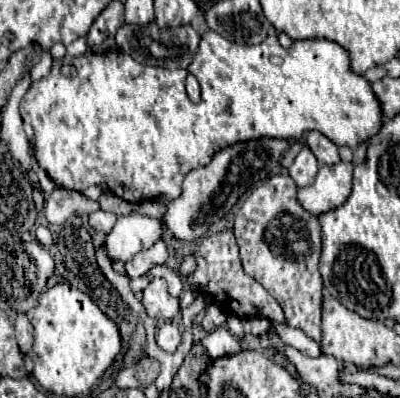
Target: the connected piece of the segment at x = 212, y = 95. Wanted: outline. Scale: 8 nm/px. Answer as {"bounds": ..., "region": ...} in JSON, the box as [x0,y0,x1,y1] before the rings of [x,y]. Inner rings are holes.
{"bounds":[21,31,383,203],"region":[[[207,31],[201,37],[199,51],[187,69],[169,71],[165,67],[141,65],[121,51],[55,59],[49,77],[33,83],[23,97],[21,115],[31,121],[35,131],[35,157],[55,183],[77,191],[91,183],[107,183],[109,191],[129,203],[157,197],[177,199],[181,195],[183,167],[185,173],[205,167],[217,151],[233,143],[259,137],[291,141],[305,131],[321,131],[335,145],[355,149],[367,143],[383,123],[381,105],[373,95],[371,83],[351,71],[349,51],[339,43],[303,39],[293,41],[291,49],[285,49],[279,45],[277,35],[269,35],[257,45],[237,45],[215,31]],[[67,65],[75,69],[75,75],[63,75]],[[187,73],[199,73],[201,103],[191,103],[185,93]]]}

